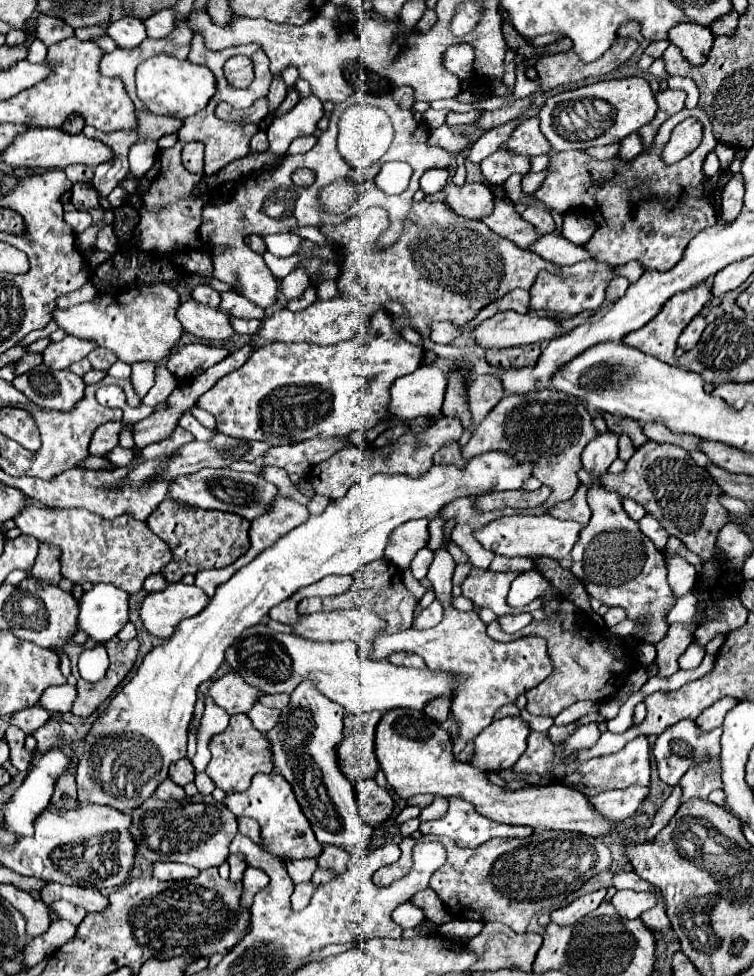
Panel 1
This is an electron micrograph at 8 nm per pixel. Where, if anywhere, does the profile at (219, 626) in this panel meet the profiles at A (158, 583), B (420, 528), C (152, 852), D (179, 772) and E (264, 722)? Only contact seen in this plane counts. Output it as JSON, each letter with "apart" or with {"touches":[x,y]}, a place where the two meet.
{"A":"apart","B":{"touches":[395,528]},"C":{"touches":[142,803]},"D":{"touches":[172,763]},"E":"apart"}

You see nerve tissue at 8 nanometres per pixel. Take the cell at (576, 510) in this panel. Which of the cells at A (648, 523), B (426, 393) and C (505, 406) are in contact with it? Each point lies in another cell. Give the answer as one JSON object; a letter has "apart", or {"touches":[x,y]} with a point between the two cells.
{"A":"apart","B":"apart","C":{"touches":[565,501]}}

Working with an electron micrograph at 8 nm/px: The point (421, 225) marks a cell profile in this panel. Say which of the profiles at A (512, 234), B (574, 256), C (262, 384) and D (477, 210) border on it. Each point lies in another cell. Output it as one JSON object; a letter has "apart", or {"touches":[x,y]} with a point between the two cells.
{"A":{"touches":[503,237]},"B":{"touches":[545,258]},"C":{"touches":[324,345]},"D":{"touches":[460,214]}}

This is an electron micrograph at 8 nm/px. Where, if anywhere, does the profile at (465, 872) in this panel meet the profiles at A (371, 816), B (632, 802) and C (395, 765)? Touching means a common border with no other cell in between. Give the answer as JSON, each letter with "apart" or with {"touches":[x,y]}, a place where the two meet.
{"A":"apart","B":"apart","C":{"touches":[569,831]}}

